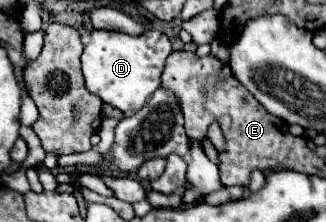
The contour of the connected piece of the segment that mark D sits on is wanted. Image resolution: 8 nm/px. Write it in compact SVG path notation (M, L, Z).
M94 30L90 38L92 40L84 46L82 52L82 74L86 90L100 96L102 102L112 104L122 112L140 110L160 88L160 76L166 58L172 52L168 36L158 30L146 30L140 36L112 30Z

